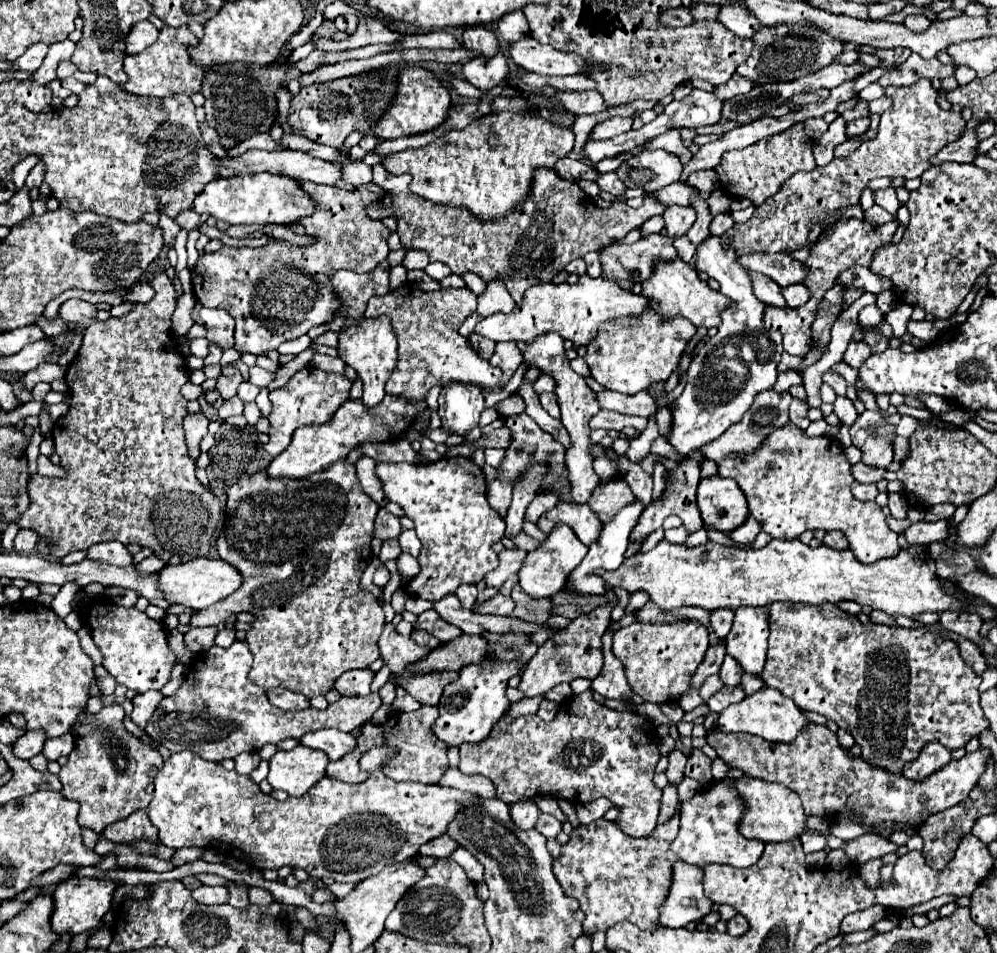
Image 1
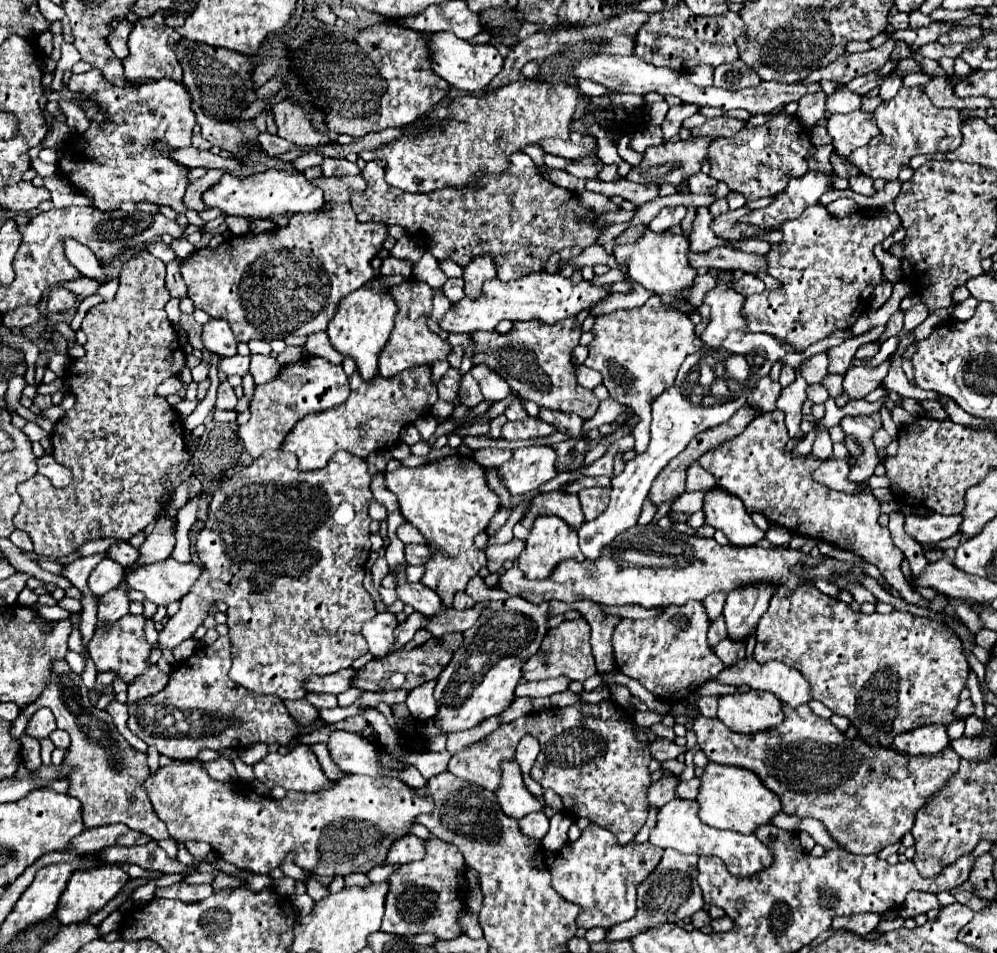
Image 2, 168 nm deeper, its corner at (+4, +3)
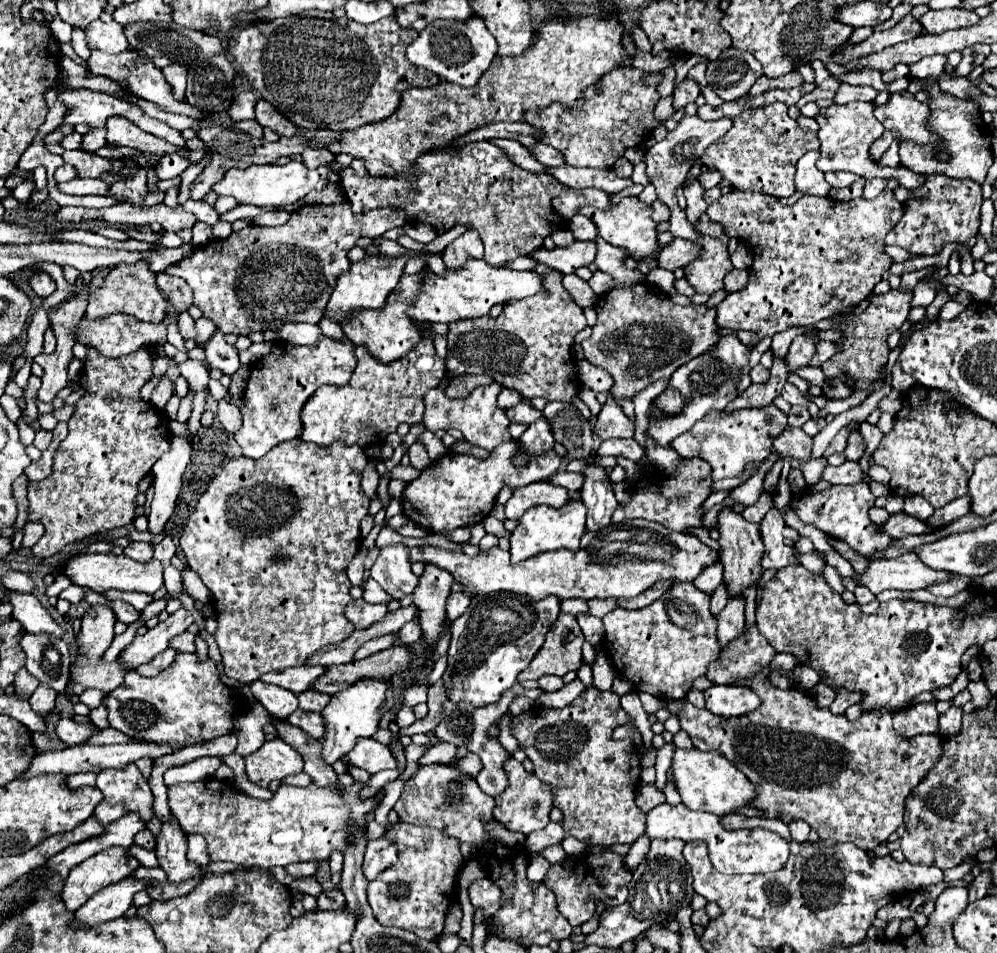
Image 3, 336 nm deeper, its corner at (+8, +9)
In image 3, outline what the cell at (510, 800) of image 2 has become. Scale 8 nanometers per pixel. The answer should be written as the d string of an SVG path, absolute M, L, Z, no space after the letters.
M505 690L505 694L501 696L501 700L499 700L497 704L489 704L489 706L483 706L483 708L477 708L477 706L473 706L473 704L469 704L469 702L465 702L465 704L453 704L451 700L447 700L447 702L445 702L445 710L443 710L443 720L441 720L441 724L435 728L435 736L437 736L439 740L453 742L455 746L463 744L463 740L465 740L469 752L475 752L475 754L481 758L483 768L481 768L481 772L477 774L475 780L477 780L477 784L481 786L481 790L483 790L485 794L493 796L493 798L499 796L501 792L505 792L505 788L509 786L507 776L505 776L505 770L503 770L503 764L505 764L505 760L511 758L511 754L501 746L501 742L499 742L497 738L491 738L491 736L489 736L489 726L491 726L493 722L497 722L497 720L509 710L509 704L511 704L513 700L515 700L513 690Z

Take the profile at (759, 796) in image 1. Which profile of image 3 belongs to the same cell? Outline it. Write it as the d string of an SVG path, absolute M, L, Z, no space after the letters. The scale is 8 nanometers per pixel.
M677 748L673 756L673 778L687 808L711 812L715 816L725 816L735 812L737 808L745 808L753 802L755 796L755 788L749 782L749 778L717 752L703 752L697 748L691 750Z

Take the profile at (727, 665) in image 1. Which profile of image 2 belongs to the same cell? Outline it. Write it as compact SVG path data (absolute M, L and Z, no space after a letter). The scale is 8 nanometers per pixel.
M731 638L719 642L713 650L715 650L715 654L719 656L719 660L721 660L725 666L731 666L731 664L735 664L737 660L745 658L745 642L737 642L737 640L731 640Z

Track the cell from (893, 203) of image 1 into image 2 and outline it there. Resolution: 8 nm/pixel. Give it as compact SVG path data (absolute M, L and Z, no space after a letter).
M857 174L857 176L851 176L849 178L849 188L857 194L863 194L863 196L873 196L875 194L875 188L873 188L873 178L865 176L865 174Z

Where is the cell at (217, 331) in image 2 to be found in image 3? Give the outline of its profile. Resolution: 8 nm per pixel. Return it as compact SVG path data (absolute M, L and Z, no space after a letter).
M217 330L207 342L205 342L205 354L207 360L213 368L223 370L225 374L235 374L237 368L241 366L239 360L239 350L235 346L229 346L225 342L225 334L221 330Z

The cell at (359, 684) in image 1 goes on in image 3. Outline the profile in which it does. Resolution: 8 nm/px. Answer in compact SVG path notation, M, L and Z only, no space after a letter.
M297 666L297 668L289 668L283 672L269 672L269 676L261 676L263 682L267 684L275 684L281 688L291 690L293 694L299 694L303 690L309 690L313 686L313 680L317 680L317 676L325 674L325 666Z

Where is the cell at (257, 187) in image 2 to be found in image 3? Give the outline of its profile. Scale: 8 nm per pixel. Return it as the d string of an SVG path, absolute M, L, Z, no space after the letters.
M289 162L285 166L265 164L265 166L249 166L245 170L229 170L221 182L213 186L217 196L233 196L237 204L253 204L253 206L285 206L305 198L311 190L321 190L327 184L329 166L309 170L303 162Z

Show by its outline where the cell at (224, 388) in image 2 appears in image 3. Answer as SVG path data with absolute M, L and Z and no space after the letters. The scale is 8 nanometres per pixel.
M225 396L223 400L219 400L219 404L217 404L217 418L229 432L237 432L239 430L239 426L241 426L241 412L233 404L231 396Z

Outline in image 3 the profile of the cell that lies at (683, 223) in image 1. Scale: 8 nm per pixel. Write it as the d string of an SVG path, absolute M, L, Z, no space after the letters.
M655 200L651 208L653 208L653 220L657 220L657 222L663 222L663 220L669 220L671 212L669 212L669 206L667 206L667 204L663 204L661 200Z

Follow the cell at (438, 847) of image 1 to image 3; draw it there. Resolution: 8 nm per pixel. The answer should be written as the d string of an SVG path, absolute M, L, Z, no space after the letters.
M385 838L371 840L367 844L365 862L363 862L365 878L375 880L377 874L383 872L385 868L389 868L393 862L397 862L397 846L393 846L393 842L385 840Z

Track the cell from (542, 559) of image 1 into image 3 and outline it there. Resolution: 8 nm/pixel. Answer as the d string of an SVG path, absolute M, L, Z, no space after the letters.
M569 502L563 508L553 506L535 506L529 508L511 536L511 562L523 562L541 552L567 548L573 552L579 550L579 540L585 534L585 506L583 502Z

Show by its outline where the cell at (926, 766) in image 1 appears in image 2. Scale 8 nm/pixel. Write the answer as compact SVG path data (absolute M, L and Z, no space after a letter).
M929 724L929 726L919 726L915 730L897 734L893 744L897 752L911 754L911 756L937 754L945 746L949 746L949 736L943 724Z

